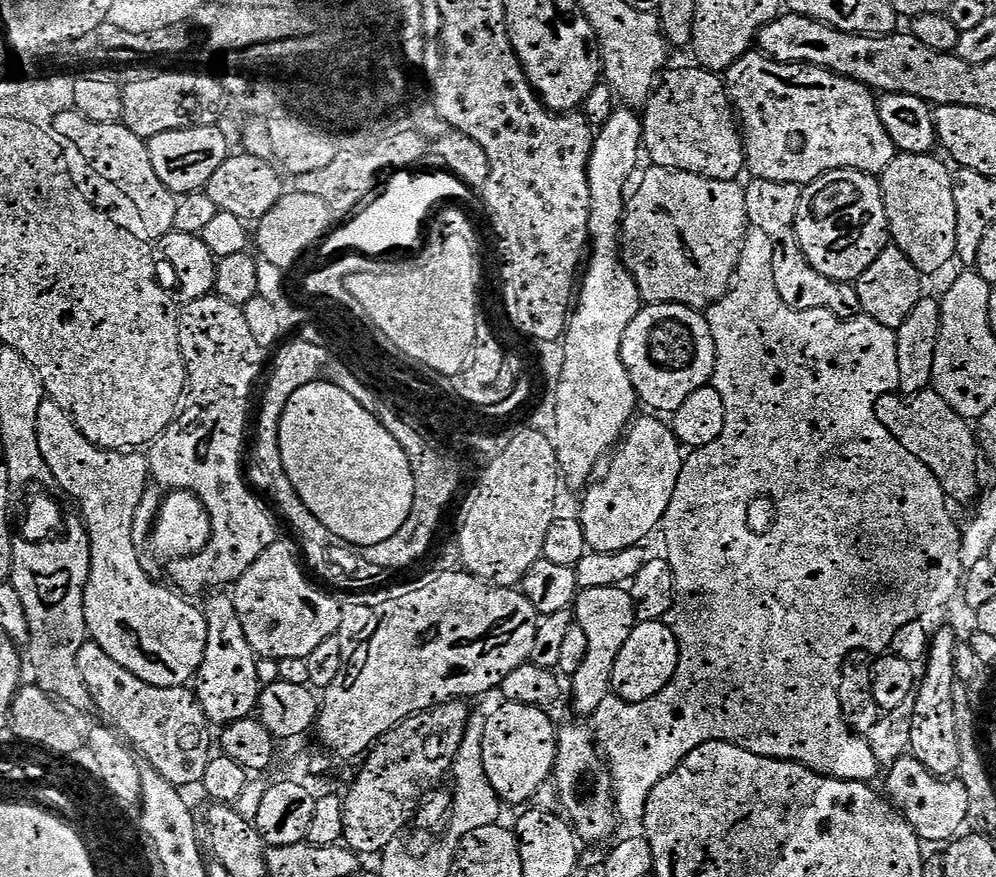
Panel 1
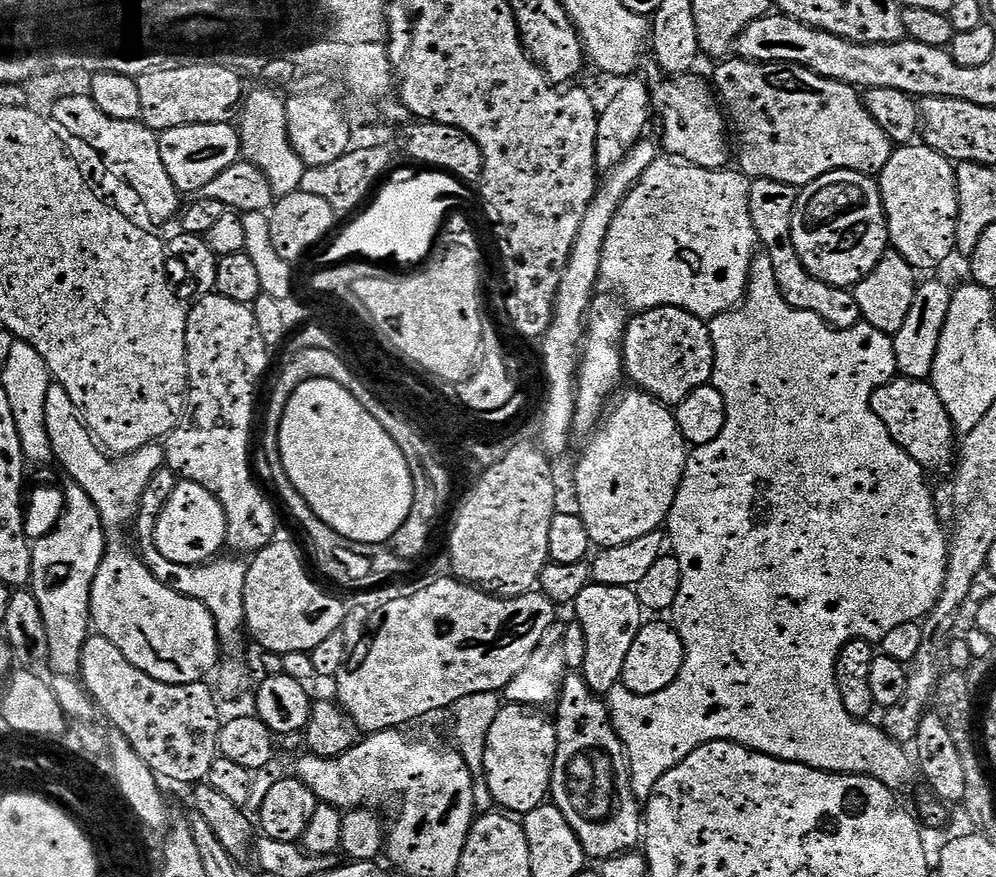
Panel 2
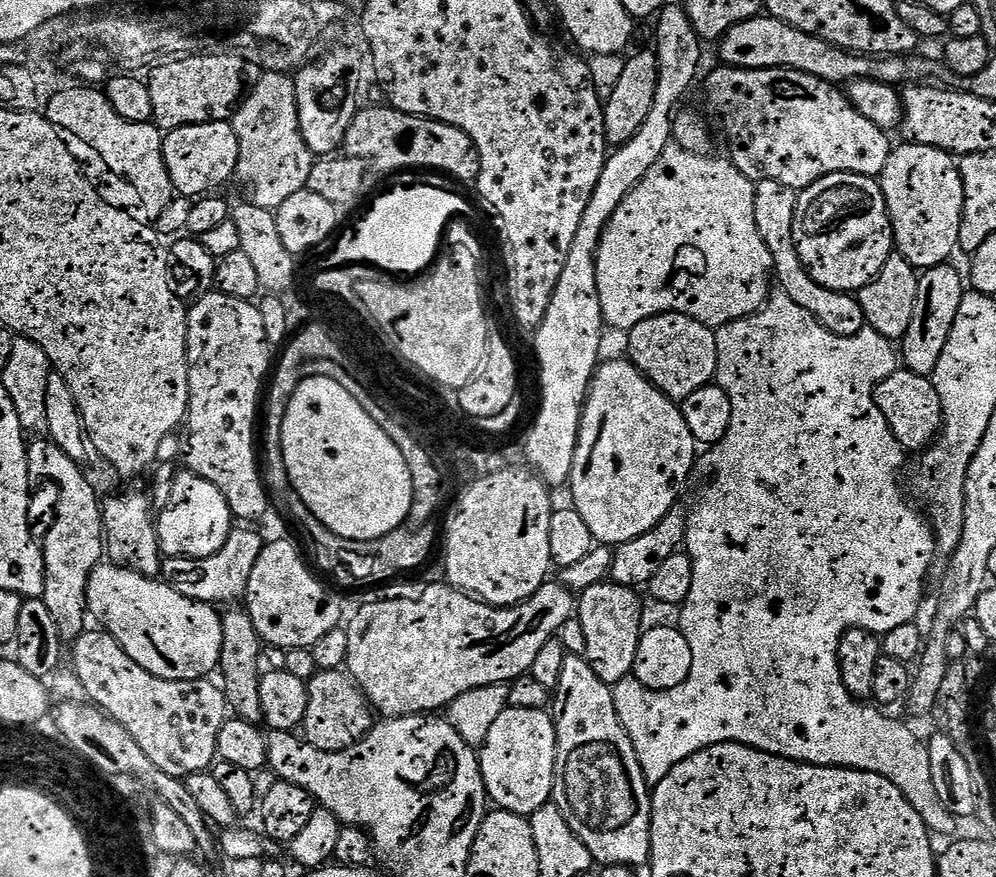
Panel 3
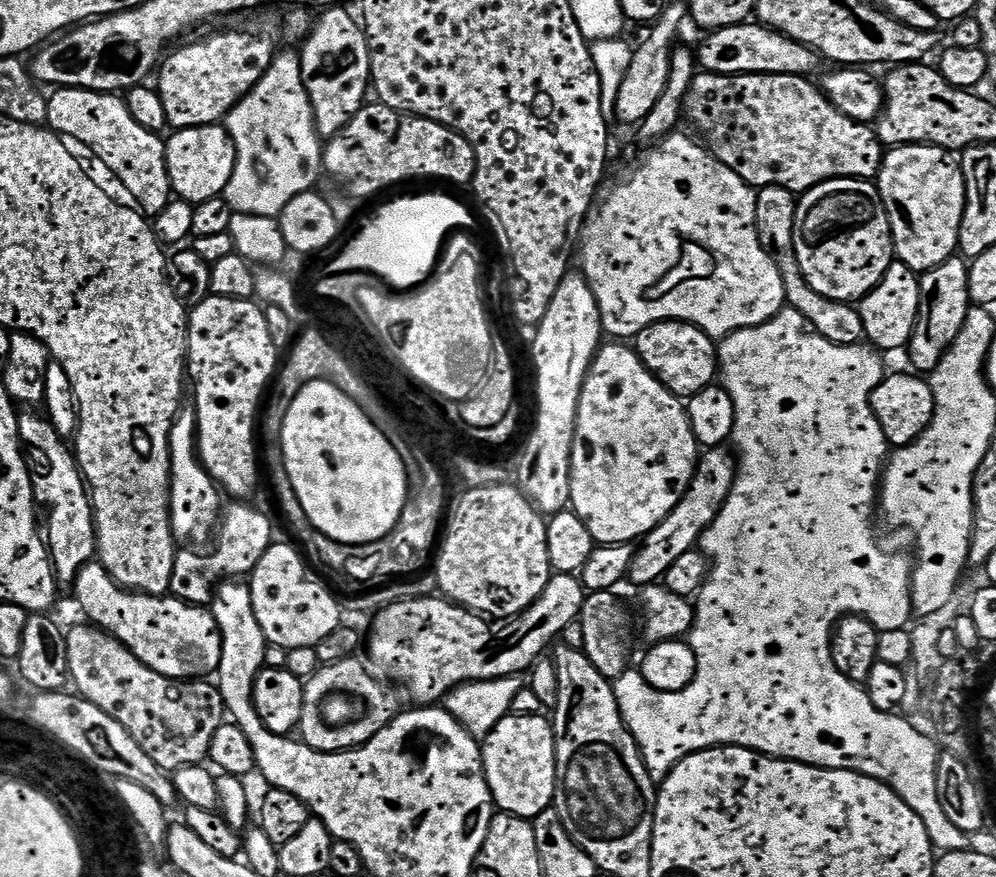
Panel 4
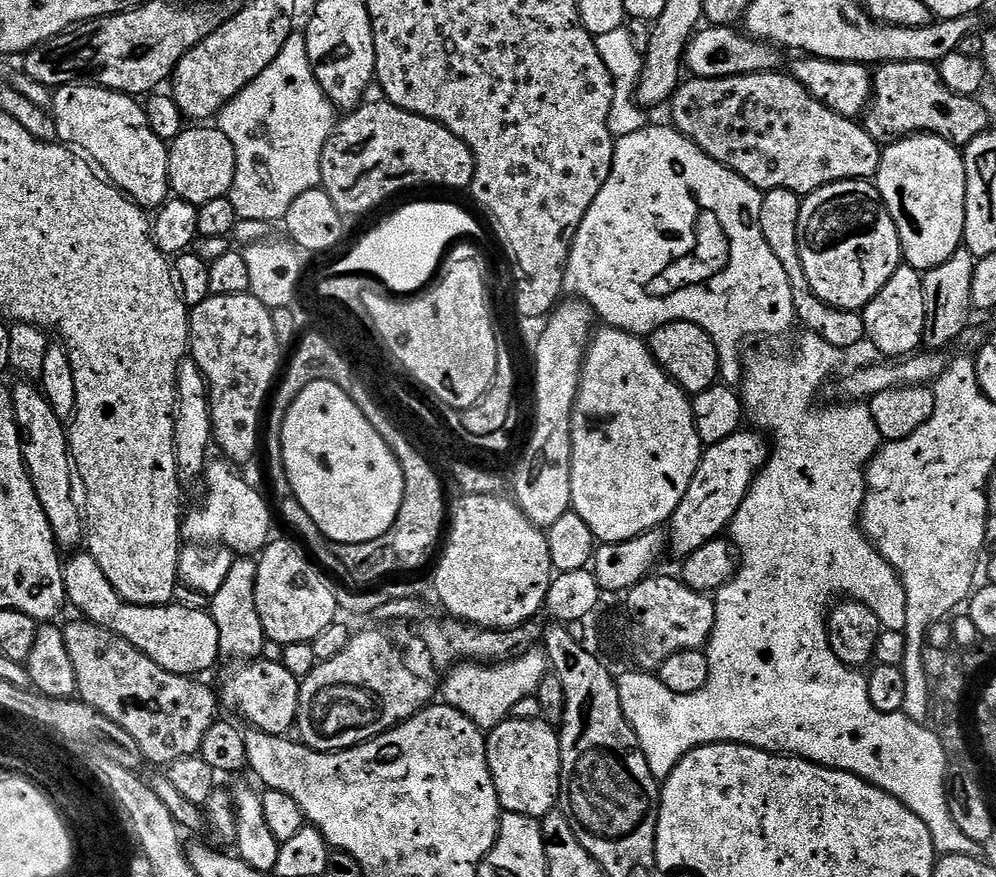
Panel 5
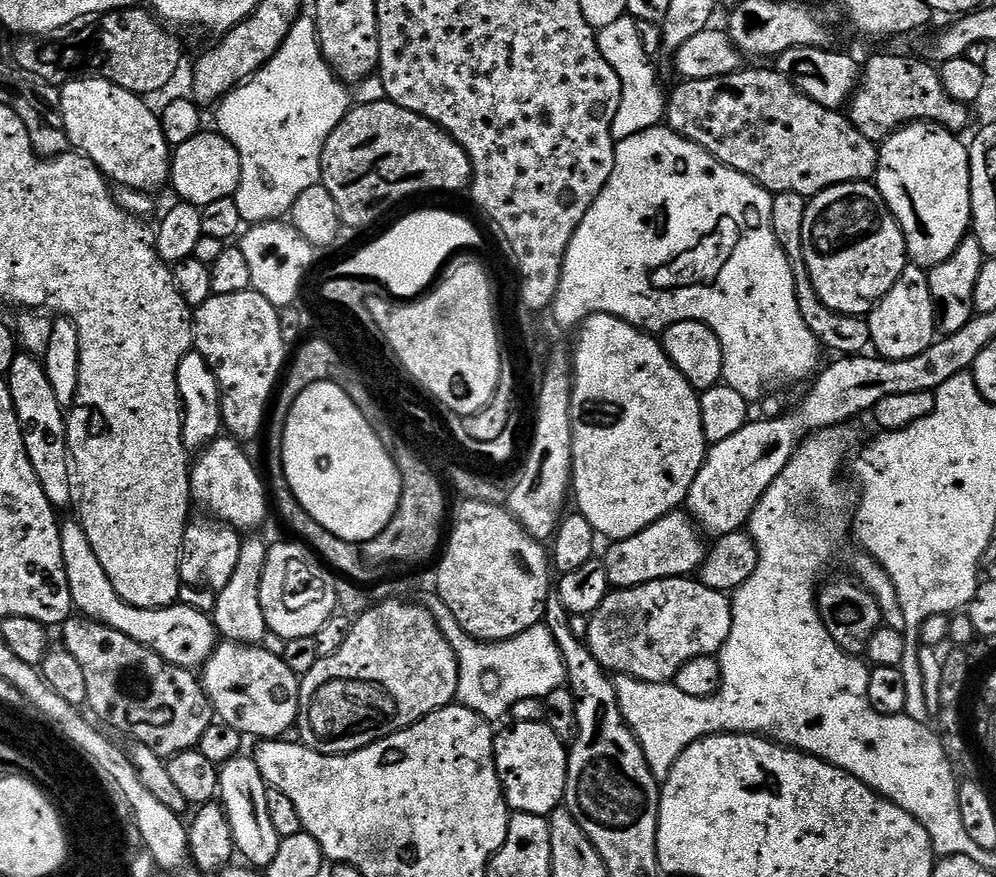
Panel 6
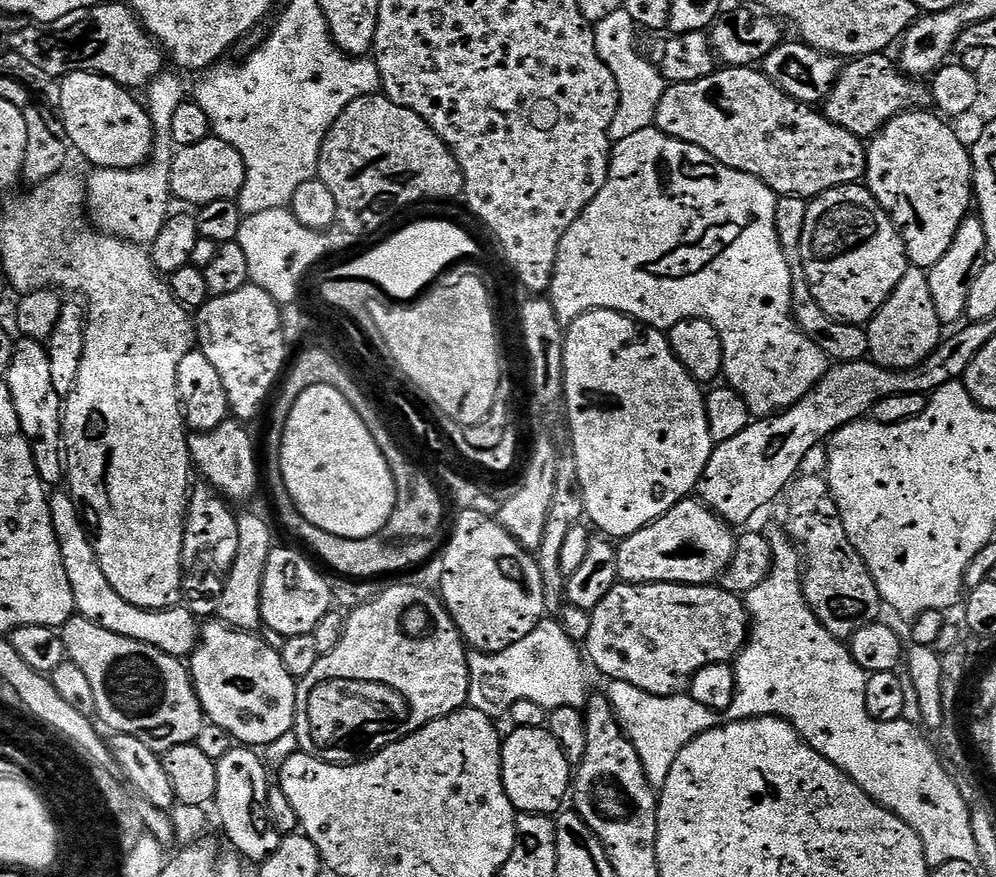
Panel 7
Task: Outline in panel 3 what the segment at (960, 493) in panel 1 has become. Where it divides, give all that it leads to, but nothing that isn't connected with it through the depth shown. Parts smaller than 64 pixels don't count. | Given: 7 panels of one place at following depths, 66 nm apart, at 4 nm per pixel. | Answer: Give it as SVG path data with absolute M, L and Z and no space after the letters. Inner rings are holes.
M898 370L890 374L876 388L876 405L882 410L882 418L890 426L894 438L909 453L920 454L939 437L944 422L942 402L938 390L927 376L919 376L907 370Z

